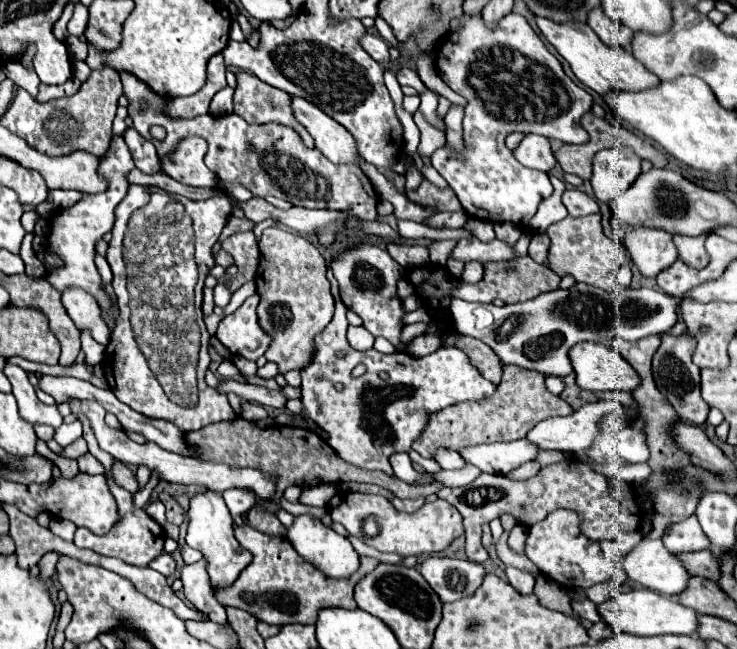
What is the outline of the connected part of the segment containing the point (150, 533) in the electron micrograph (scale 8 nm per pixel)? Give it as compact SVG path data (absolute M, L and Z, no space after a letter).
M98 449L98 451L96 451L96 459L104 465L106 483L108 483L108 487L112 489L110 493L112 493L114 499L116 499L120 517L118 517L118 521L114 523L114 527L108 531L108 535L102 535L102 537L90 535L90 531L78 529L78 531L76 531L76 537L74 537L74 545L76 545L76 547L92 549L92 551L96 551L96 553L100 553L100 555L104 555L104 557L122 559L122 561L128 563L128 565L148 567L148 563L150 563L152 559L156 559L158 555L164 553L164 539L166 539L166 533L164 533L164 529L162 529L160 525L156 525L156 523L146 515L144 509L136 509L136 507L134 507L134 497L132 497L130 491L126 491L126 489L122 489L120 485L114 483L112 475L110 475L110 469L112 469L112 465L114 465L112 455L108 455L106 451L100 451L100 449Z

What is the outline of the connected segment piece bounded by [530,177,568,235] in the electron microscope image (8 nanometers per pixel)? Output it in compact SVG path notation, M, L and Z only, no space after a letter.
M550 177L550 181L554 185L554 193L548 199L542 201L536 215L530 219L532 235L534 233L544 233L548 225L552 225L552 223L556 223L556 221L560 221L560 219L564 219L568 215L566 207L560 201L560 197L562 197L562 193L566 189L566 183L562 179L556 179L556 177Z

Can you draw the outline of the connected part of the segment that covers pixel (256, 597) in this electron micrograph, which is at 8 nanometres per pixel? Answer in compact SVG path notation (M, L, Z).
M238 525L234 527L234 537L254 555L254 561L230 587L212 587L214 599L222 607L238 607L242 611L248 611L258 621L264 621L268 625L282 627L290 623L314 623L318 611L324 607L356 609L354 585L364 577L364 573L372 571L380 563L374 557L364 557L364 565L360 565L356 573L346 579L334 579L300 557L292 543L282 535L266 535L250 525Z

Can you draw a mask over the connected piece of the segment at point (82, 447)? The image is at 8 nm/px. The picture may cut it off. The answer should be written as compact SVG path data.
M80 437L80 439L76 439L74 443L70 443L68 447L64 447L62 449L62 457L68 457L68 459L78 459L78 457L82 457L82 455L86 455L88 453L88 447L86 447L86 441Z

